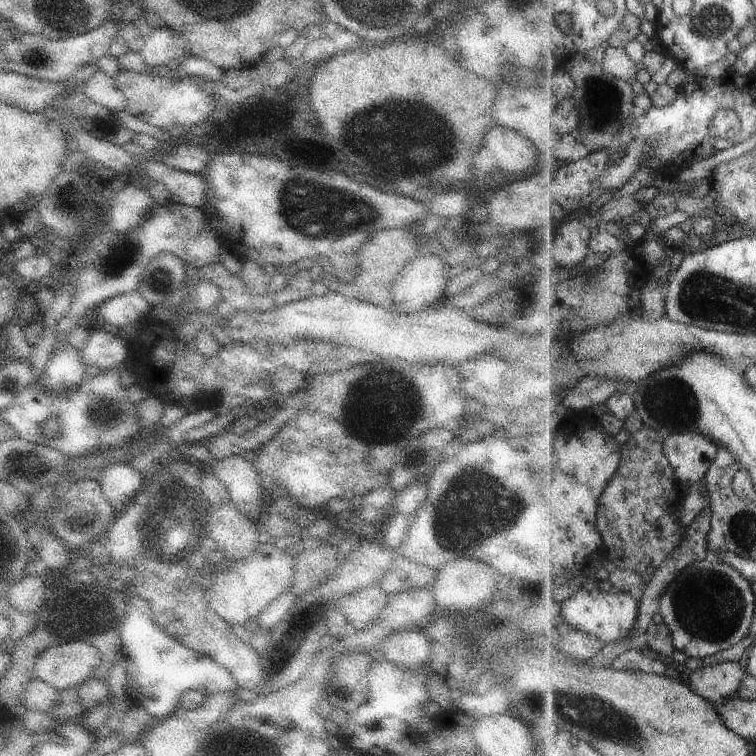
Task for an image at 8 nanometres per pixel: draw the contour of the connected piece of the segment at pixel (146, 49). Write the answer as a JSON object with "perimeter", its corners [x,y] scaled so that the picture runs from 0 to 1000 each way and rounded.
{"perimeter":[[[224,36],[201,38],[184,70],[196,89],[214,89],[249,71],[246,50]]]}

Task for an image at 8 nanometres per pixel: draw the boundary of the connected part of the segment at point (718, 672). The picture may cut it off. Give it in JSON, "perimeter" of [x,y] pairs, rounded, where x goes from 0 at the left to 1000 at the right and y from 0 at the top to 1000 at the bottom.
{"perimeter":[[[960,876],[923,885],[914,892],[911,901],[918,915],[952,935],[960,926],[966,927],[966,923],[978,919],[988,893],[985,877]]]}

